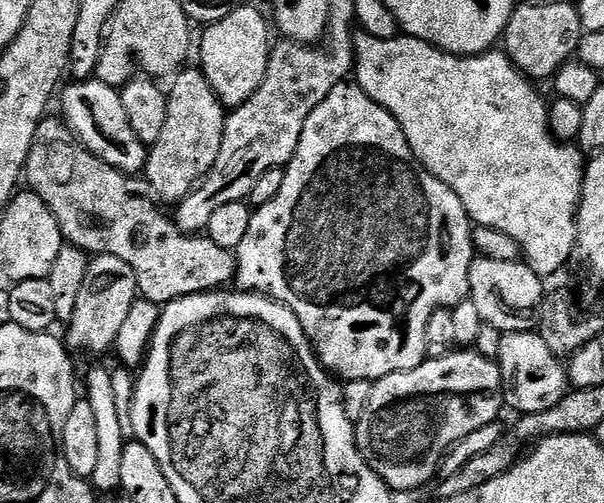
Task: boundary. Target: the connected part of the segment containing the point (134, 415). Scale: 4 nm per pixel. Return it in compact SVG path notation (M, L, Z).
M202 293L184 296L170 301L159 312L159 321L152 334L146 351L143 367L139 370L140 377L134 391L134 401L128 415L128 423L132 425L135 440L154 452L155 456L165 456L171 445L170 415L172 405L171 389L171 351L174 348L176 334L186 325L191 326L197 321L214 317L218 313L194 313L194 309L186 309L186 305L194 305L194 301L202 301Z

